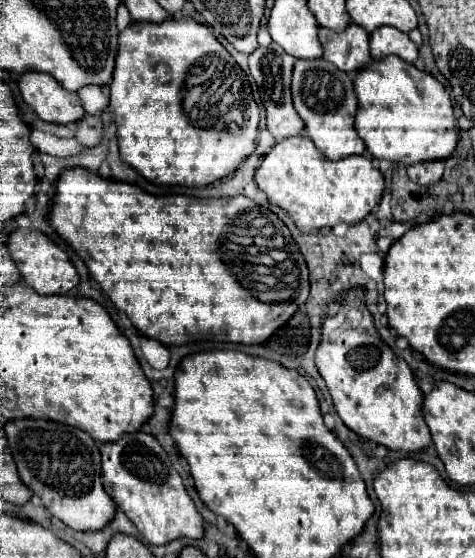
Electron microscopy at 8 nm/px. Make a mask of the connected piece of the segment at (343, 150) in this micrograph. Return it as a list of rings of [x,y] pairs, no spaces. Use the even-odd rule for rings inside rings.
[[[323,58],[307,62],[297,60],[293,70],[291,90],[293,90],[295,110],[305,120],[305,134],[329,160],[341,160],[365,152],[365,142],[355,132],[357,102],[355,102],[353,78],[347,72],[337,70],[337,66],[333,66]]]

